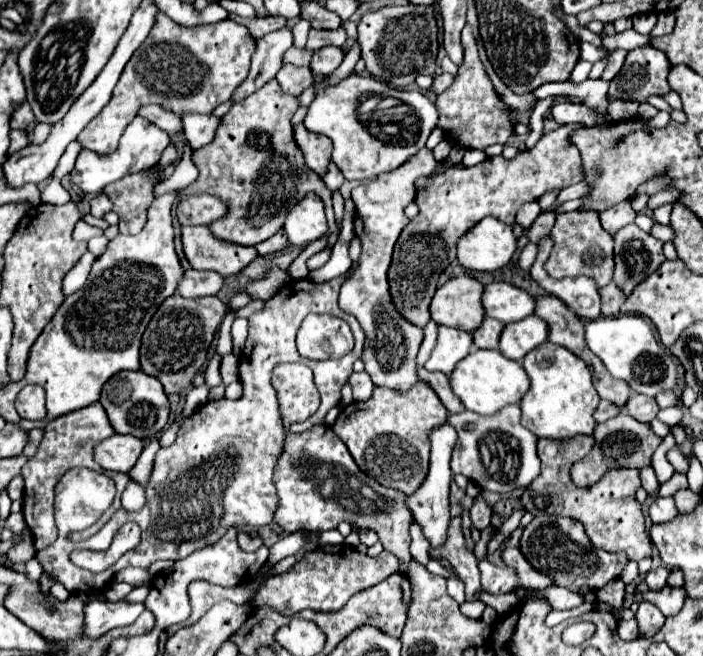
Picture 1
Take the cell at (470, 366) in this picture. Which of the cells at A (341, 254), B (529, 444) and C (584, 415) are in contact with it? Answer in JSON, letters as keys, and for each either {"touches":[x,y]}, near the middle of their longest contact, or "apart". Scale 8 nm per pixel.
{"A":"apart","B":{"touches":[494,413]},"C":{"touches":[528,378]}}

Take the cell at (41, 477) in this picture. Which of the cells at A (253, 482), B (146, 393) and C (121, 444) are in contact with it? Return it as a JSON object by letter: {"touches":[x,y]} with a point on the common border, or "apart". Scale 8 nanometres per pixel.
{"A":{"touches":[53,500]},"B":{"touches":[107,415]},"C":{"touches":[93,452]}}

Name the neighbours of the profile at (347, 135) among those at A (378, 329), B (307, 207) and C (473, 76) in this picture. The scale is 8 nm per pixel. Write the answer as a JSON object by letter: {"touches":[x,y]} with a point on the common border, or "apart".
{"A":{"touches":[393,168]},"B":"apart","C":{"touches":[437,113]}}

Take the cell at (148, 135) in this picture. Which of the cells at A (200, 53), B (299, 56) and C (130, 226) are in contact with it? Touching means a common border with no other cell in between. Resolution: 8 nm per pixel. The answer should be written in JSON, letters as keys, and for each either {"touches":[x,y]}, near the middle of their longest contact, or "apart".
{"A":{"touches":[117,144]},"B":"apart","C":{"touches":[127,174]}}

